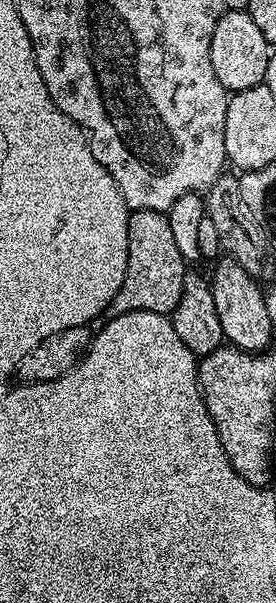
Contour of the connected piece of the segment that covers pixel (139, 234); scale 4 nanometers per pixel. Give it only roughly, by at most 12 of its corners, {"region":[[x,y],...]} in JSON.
{"region":[[131,210],[109,316],[169,316],[186,261],[165,212]]}

